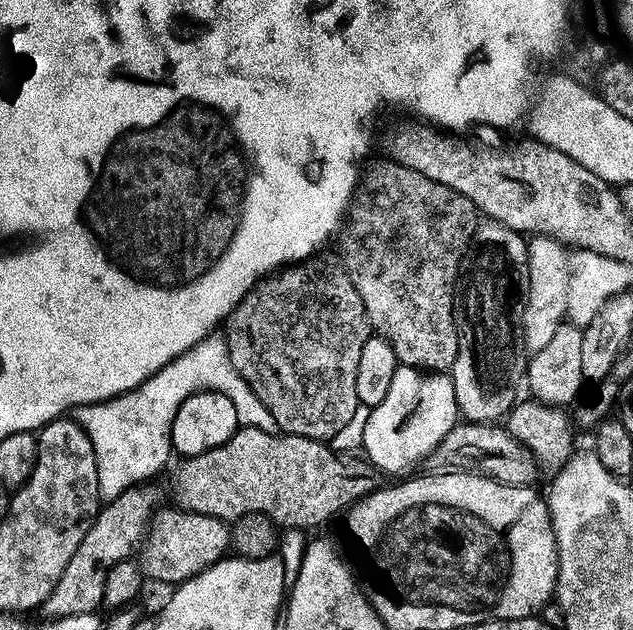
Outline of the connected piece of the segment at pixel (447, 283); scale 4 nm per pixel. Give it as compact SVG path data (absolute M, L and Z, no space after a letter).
M383 158L379 164L363 171L350 199L350 207L341 229L342 257L345 268L360 302L364 302L366 317L373 335L390 347L395 361L408 368L442 374L456 358L456 330L454 329L454 298L458 282L458 267L470 245L470 234L480 223L478 207L464 194L413 172L403 164Z

